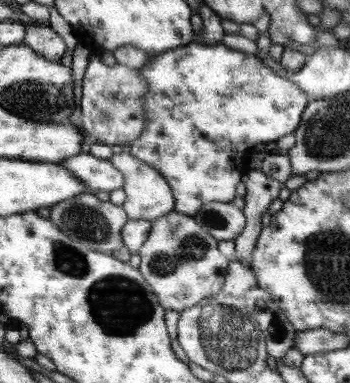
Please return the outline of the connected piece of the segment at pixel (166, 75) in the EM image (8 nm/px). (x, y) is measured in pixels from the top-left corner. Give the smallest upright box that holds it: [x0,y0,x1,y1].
[130,43,309,216]

